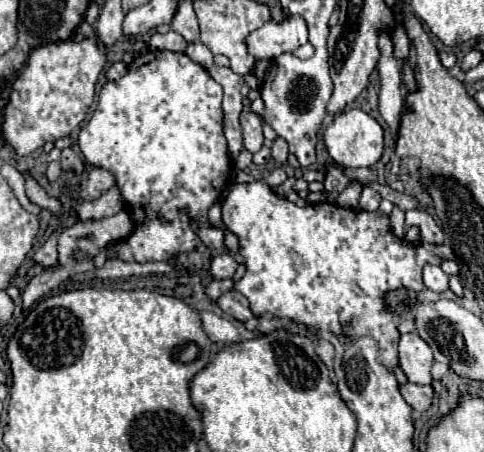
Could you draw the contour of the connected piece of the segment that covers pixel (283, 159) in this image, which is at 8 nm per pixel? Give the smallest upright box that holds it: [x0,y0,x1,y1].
[272,138,288,164]

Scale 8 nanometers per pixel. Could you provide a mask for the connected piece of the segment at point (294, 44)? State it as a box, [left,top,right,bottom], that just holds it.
[248,16,308,60]

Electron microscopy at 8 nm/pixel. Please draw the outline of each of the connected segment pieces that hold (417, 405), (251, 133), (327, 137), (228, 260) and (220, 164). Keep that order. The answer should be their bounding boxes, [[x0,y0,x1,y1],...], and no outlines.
[[400,382,434,412],[240,112,264,152],[324,108,384,168],[210,252,238,280],[78,50,234,262]]

